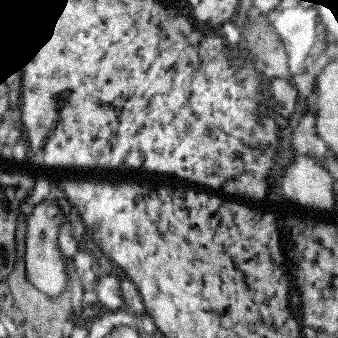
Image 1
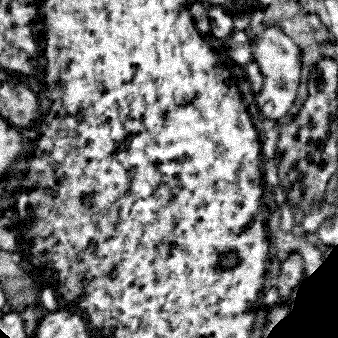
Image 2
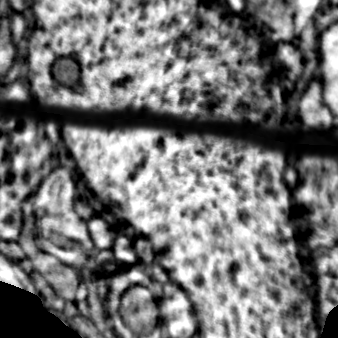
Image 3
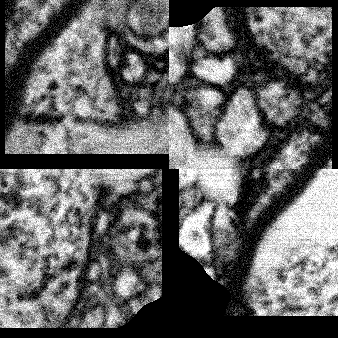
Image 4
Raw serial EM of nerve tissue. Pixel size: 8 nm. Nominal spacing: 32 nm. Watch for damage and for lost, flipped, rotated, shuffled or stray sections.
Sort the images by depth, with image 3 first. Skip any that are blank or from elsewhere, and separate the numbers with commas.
3, 2, 1, 4

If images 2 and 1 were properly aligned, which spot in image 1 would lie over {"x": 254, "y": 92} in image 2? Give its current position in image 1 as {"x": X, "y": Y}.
{"x": 67, "y": 225}

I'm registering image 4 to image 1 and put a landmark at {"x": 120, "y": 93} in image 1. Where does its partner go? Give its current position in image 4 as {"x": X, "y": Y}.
{"x": 337, "y": 258}

